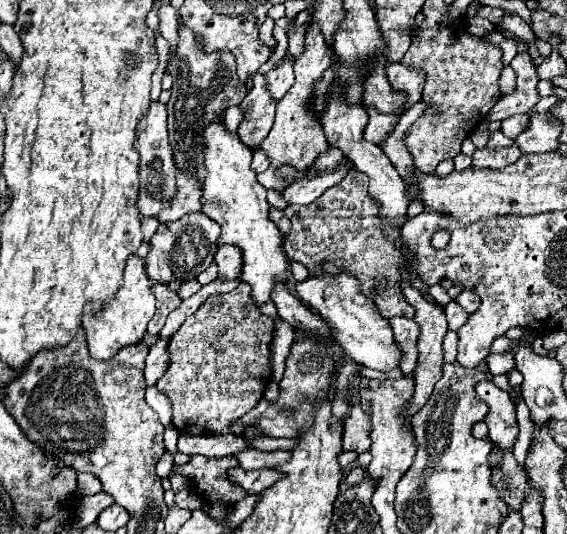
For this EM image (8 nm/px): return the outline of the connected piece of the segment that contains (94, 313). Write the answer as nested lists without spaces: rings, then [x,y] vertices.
[[[129,256],[123,272],[123,286],[115,296],[101,304],[87,304],[83,312],[83,328],[87,332],[87,344],[89,352],[97,360],[109,360],[113,358],[123,346],[137,344],[145,336],[147,322],[155,314],[155,296],[151,292],[151,280],[145,274],[143,260],[139,256]]]

